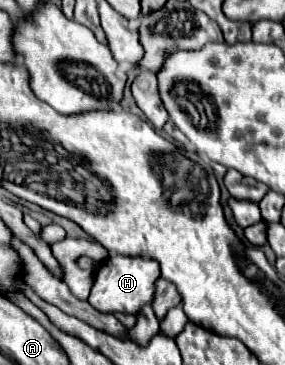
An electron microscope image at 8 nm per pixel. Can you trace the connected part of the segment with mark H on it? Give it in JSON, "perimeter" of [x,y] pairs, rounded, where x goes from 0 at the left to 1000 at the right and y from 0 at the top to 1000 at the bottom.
{"perimeter":[[[389,699],[375,715],[347,721],[312,830],[354,858],[460,858],[460,863],[488,863],[509,836],[537,830],[544,770],[558,759],[565,759],[565,742],[558,742],[551,715],[502,710],[502,704]]]}

